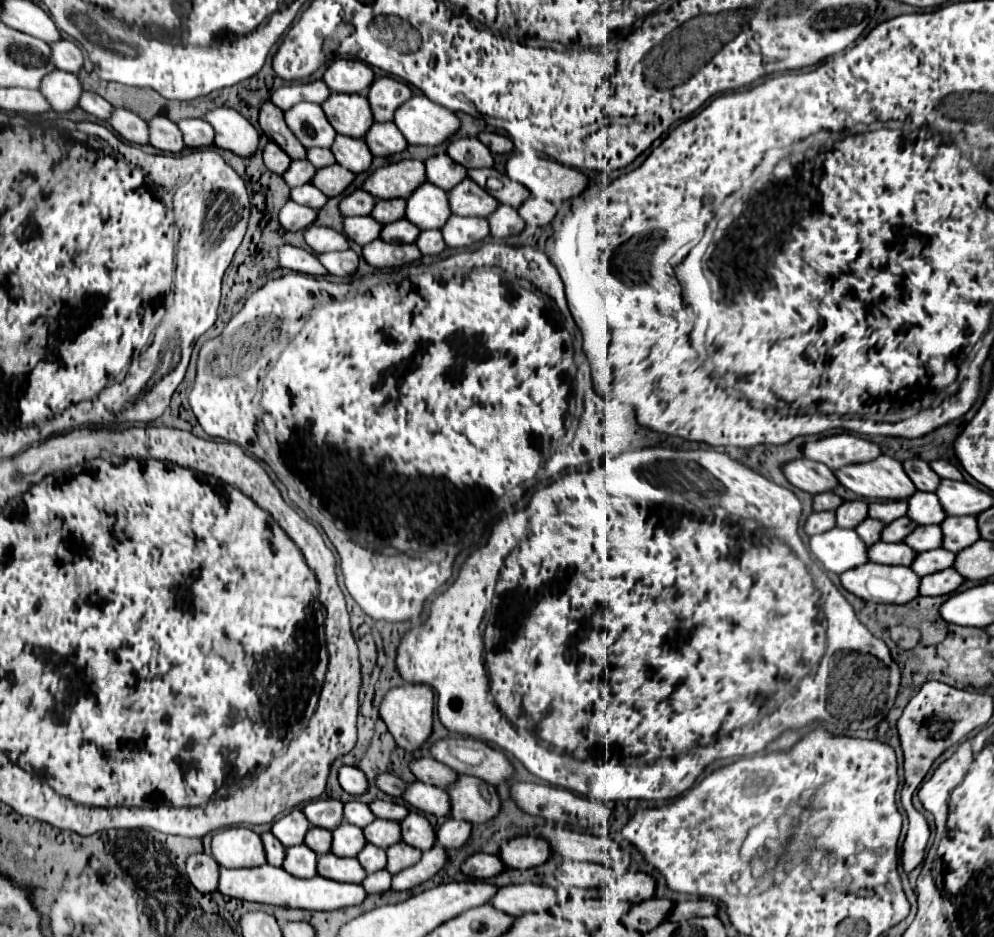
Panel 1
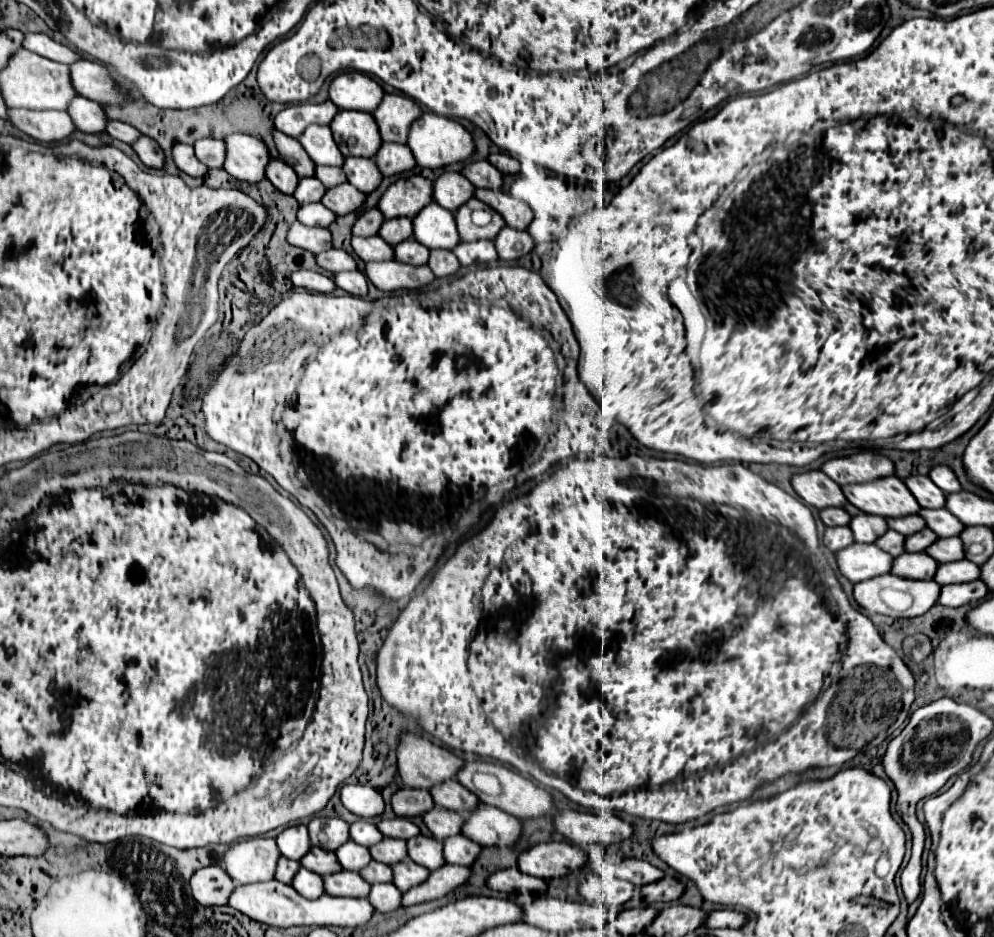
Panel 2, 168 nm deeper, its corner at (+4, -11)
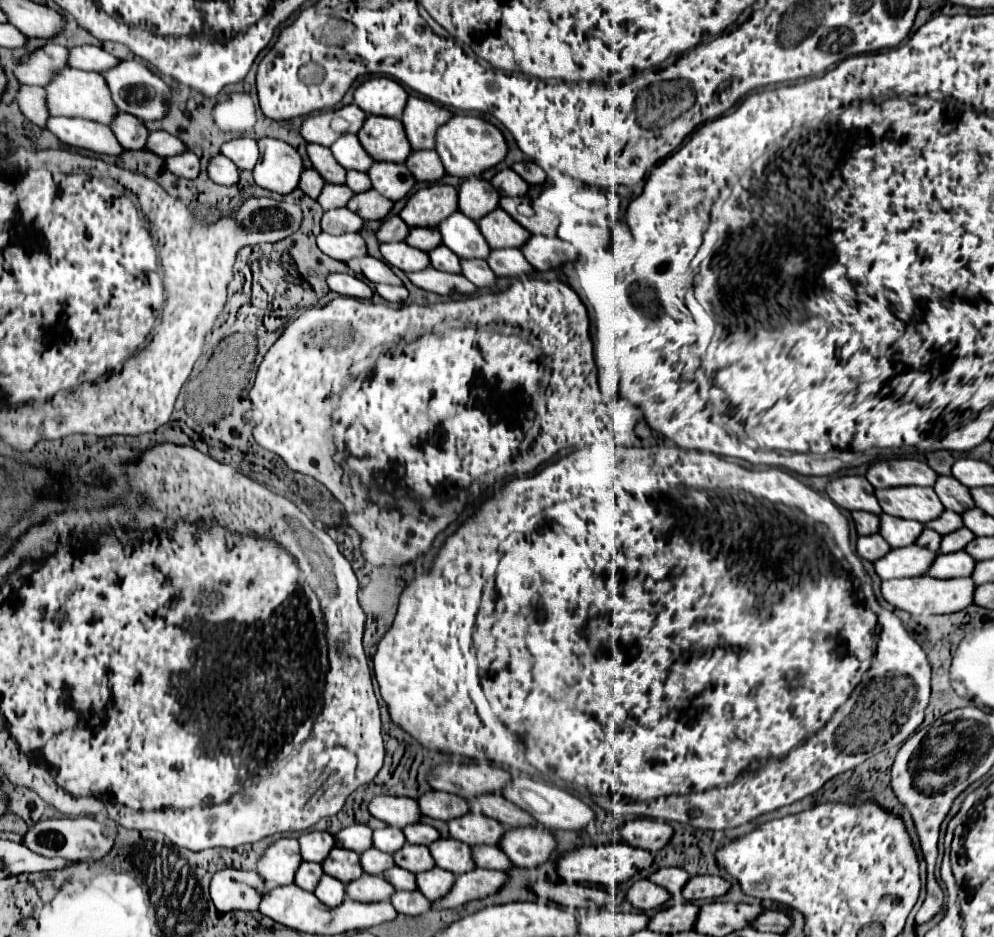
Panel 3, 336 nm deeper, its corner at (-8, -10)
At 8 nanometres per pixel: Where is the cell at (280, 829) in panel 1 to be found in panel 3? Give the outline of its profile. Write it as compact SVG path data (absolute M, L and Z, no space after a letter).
M304 832L298 838L300 844L300 854L306 862L322 862L324 856L334 848L334 838L328 832Z

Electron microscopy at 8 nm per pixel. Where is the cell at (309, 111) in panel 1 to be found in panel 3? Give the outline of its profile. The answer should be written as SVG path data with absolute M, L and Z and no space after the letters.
M342 134L332 146L332 156L336 158L336 162L340 166L344 166L346 170L360 170L366 172L372 166L372 158L364 152L364 148L360 146L356 134Z

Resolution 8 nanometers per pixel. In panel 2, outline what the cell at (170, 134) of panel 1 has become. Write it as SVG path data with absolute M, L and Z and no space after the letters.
M174 145L172 157L178 169L190 177L204 177L208 173L208 167L204 167L204 163L198 161L198 157L194 155L192 145Z

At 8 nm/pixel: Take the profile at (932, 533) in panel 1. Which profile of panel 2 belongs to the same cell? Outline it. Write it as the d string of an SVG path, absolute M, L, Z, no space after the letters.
M948 537L948 539L938 539L934 545L930 545L928 555L932 555L936 561L940 563L948 563L948 561L958 561L964 559L964 543L960 541L960 537Z

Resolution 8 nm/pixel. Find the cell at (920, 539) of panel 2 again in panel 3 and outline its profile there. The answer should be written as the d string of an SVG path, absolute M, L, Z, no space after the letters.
M958 528L958 530L942 536L940 552L942 552L942 554L946 554L946 552L958 552L958 550L962 550L964 544L968 544L972 538L974 538L974 534L972 534L968 528Z

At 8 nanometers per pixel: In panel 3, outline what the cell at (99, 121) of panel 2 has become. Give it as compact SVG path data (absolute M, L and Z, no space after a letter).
M116 112L116 116L112 118L112 124L110 124L110 130L114 132L116 140L124 148L144 148L146 146L148 130L144 128L144 122L136 120L132 114Z

